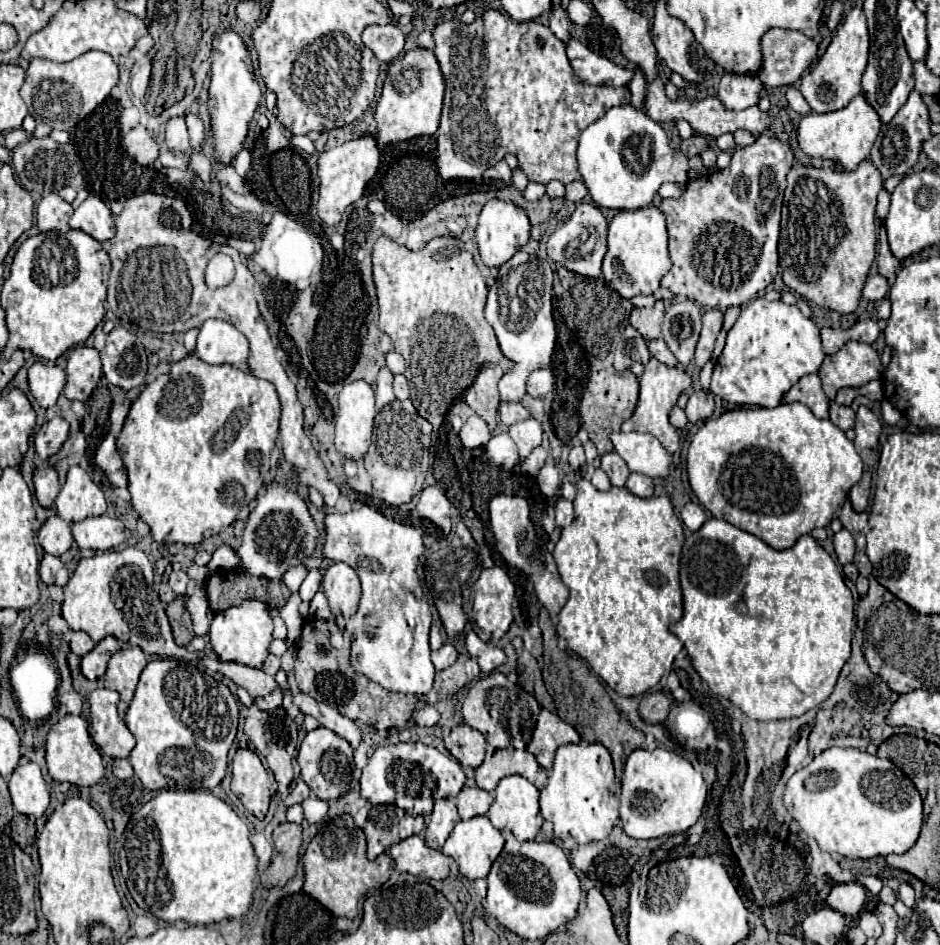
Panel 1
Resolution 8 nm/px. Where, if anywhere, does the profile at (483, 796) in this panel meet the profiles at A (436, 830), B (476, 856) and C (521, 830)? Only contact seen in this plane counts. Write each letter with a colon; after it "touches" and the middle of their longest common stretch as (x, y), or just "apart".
A: touches (457, 809)
B: touches (474, 816)
C: touches (490, 804)

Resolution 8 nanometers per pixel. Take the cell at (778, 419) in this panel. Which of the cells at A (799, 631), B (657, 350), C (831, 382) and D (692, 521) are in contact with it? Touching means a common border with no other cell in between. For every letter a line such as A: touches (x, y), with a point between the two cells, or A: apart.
A: touches (757, 536)
B: apart
C: apart
D: touches (703, 508)

